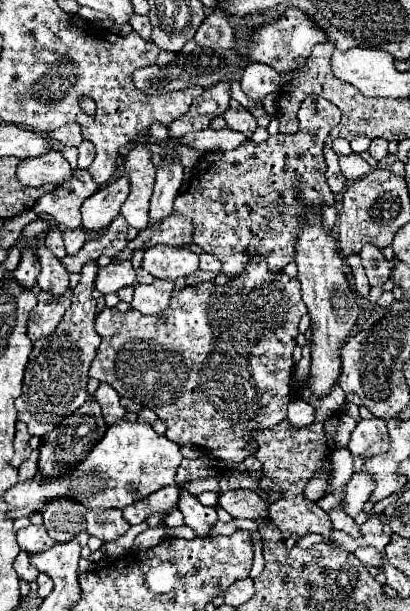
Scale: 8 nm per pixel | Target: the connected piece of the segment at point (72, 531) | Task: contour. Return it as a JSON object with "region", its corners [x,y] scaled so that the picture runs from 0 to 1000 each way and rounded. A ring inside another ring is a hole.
{"region":[[[134,818],[105,835],[105,851],[120,877],[134,887],[168,887],[207,867],[212,831],[202,825],[173,825],[168,818]]]}

